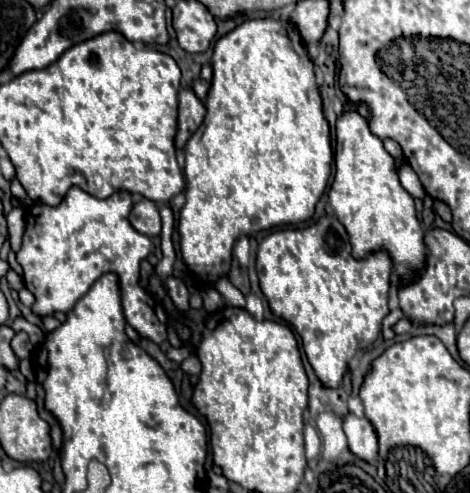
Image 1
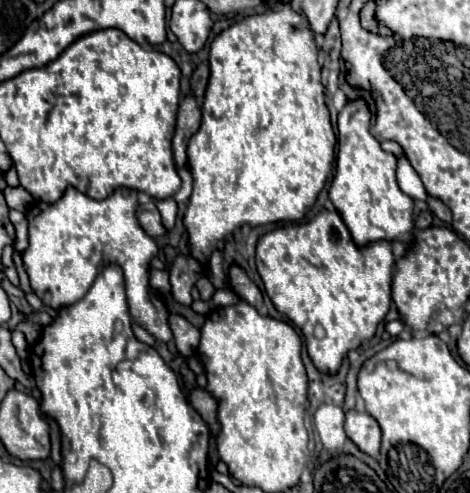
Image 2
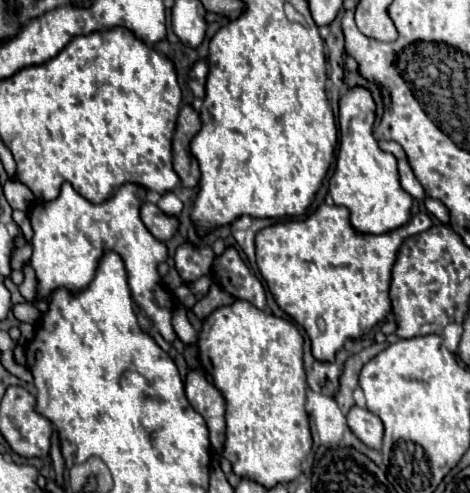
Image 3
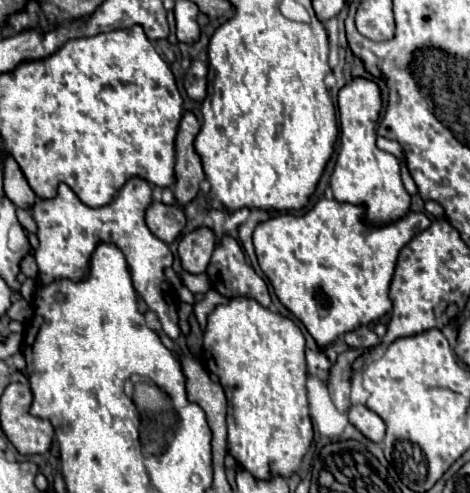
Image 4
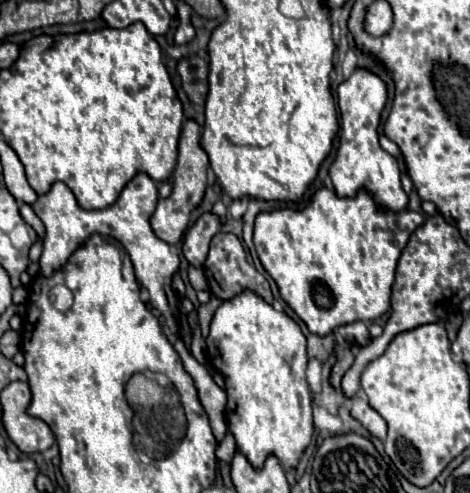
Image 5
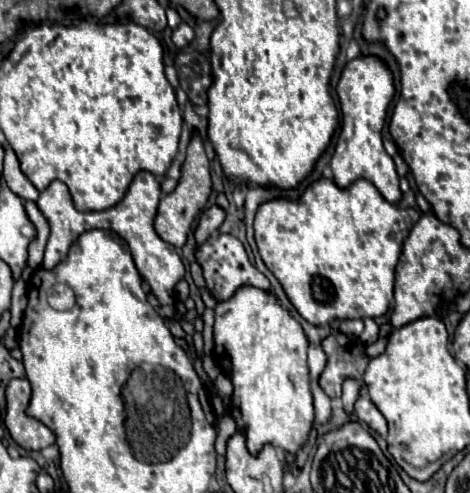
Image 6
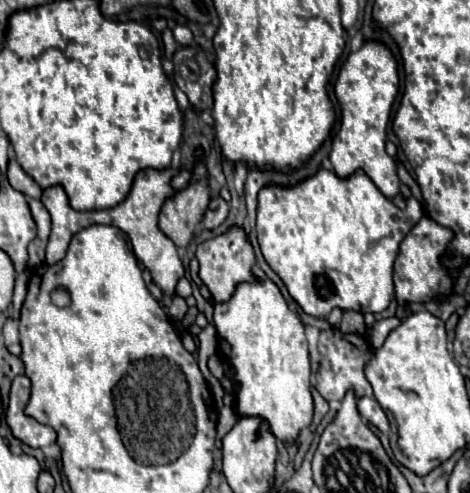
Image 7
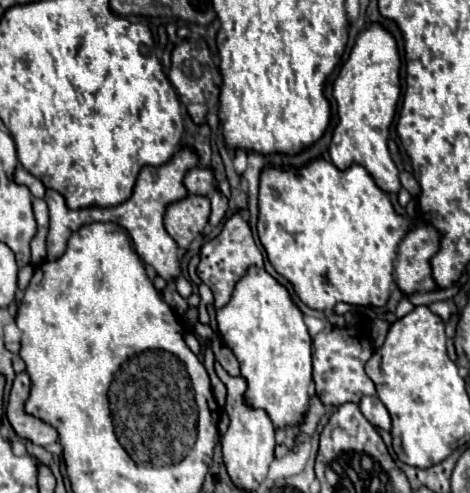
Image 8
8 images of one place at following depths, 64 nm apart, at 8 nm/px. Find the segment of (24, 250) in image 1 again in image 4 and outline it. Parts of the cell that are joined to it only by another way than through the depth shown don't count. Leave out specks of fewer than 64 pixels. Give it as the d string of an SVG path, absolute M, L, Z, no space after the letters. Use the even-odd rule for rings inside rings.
M142 178L128 180L120 192L114 196L114 200L100 208L90 208L80 202L80 198L68 188L68 184L58 186L56 198L50 200L36 200L32 206L32 218L38 226L38 248L36 248L36 264L38 264L38 278L40 284L52 284L56 280L72 280L80 282L88 276L90 270L90 258L94 248L100 242L116 244L128 262L132 284L138 296L148 304L152 312L156 312L162 330L168 334L168 338L176 340L180 336L178 328L178 314L176 314L176 296L170 294L170 286L164 278L164 268L172 266L172 252L168 246L158 240L144 222L144 210L152 202L152 188ZM172 310L174 310L174 322L172 322Z

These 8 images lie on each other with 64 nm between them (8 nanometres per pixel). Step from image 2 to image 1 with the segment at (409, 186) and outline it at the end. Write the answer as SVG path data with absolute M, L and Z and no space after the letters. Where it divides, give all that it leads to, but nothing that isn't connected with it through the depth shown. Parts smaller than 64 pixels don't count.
M404 164L402 168L400 168L400 172L398 172L398 176L400 176L400 182L402 182L402 186L414 196L414 198L424 198L426 194L424 194L424 188L422 188L422 184L420 184L420 180L418 180L418 176L416 176L416 172L408 166L408 164Z

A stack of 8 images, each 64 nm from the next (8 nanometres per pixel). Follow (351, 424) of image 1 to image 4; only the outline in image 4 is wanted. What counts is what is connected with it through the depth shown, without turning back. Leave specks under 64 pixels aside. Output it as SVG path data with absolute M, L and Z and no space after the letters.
M354 404L350 410L348 410L348 420L350 424L354 424L368 440L380 444L384 440L384 432L386 432L386 424L384 420L374 414L372 410L368 410L366 406L362 404Z

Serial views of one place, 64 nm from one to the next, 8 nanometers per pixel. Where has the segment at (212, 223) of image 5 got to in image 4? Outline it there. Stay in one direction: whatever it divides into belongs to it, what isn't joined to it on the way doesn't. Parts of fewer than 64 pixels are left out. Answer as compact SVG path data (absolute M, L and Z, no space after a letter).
M198 228L186 234L178 244L180 264L190 274L206 272L212 252L214 252L214 232L208 228Z

